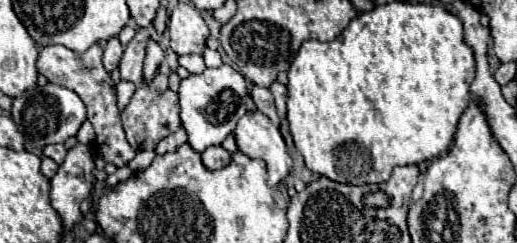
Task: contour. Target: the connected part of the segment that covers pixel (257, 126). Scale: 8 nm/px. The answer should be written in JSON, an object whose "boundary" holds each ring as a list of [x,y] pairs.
{"boundary":[[[261,111],[245,113],[235,129],[235,141],[241,153],[251,159],[263,159],[267,165],[267,183],[273,187],[287,179],[291,173],[291,157],[287,155],[285,141],[269,117]]]}

